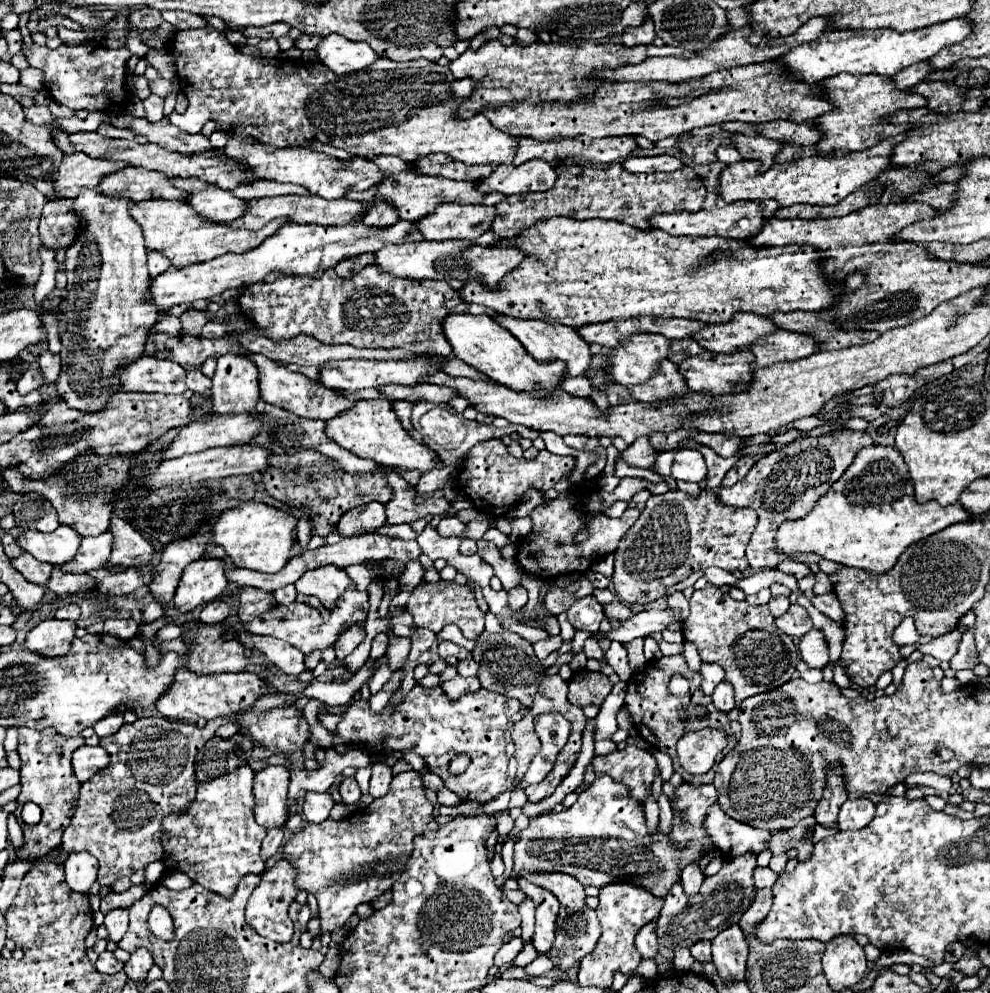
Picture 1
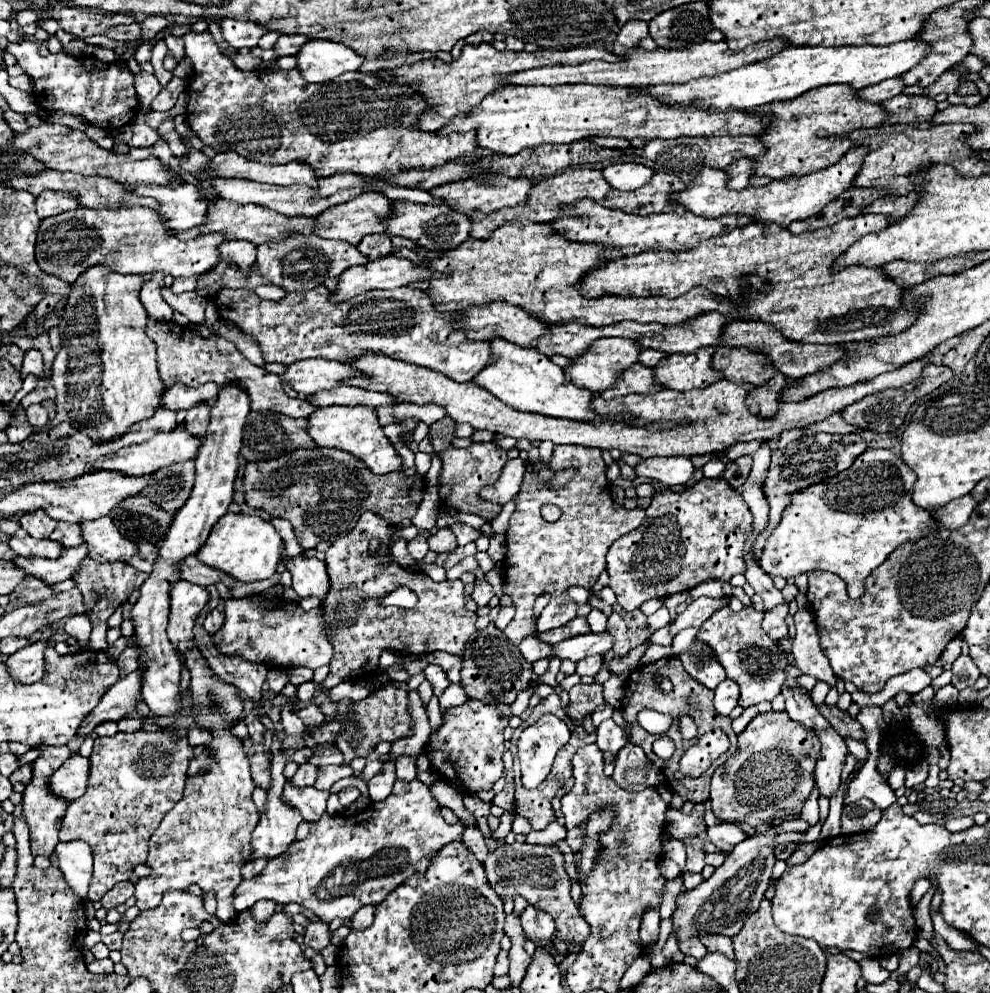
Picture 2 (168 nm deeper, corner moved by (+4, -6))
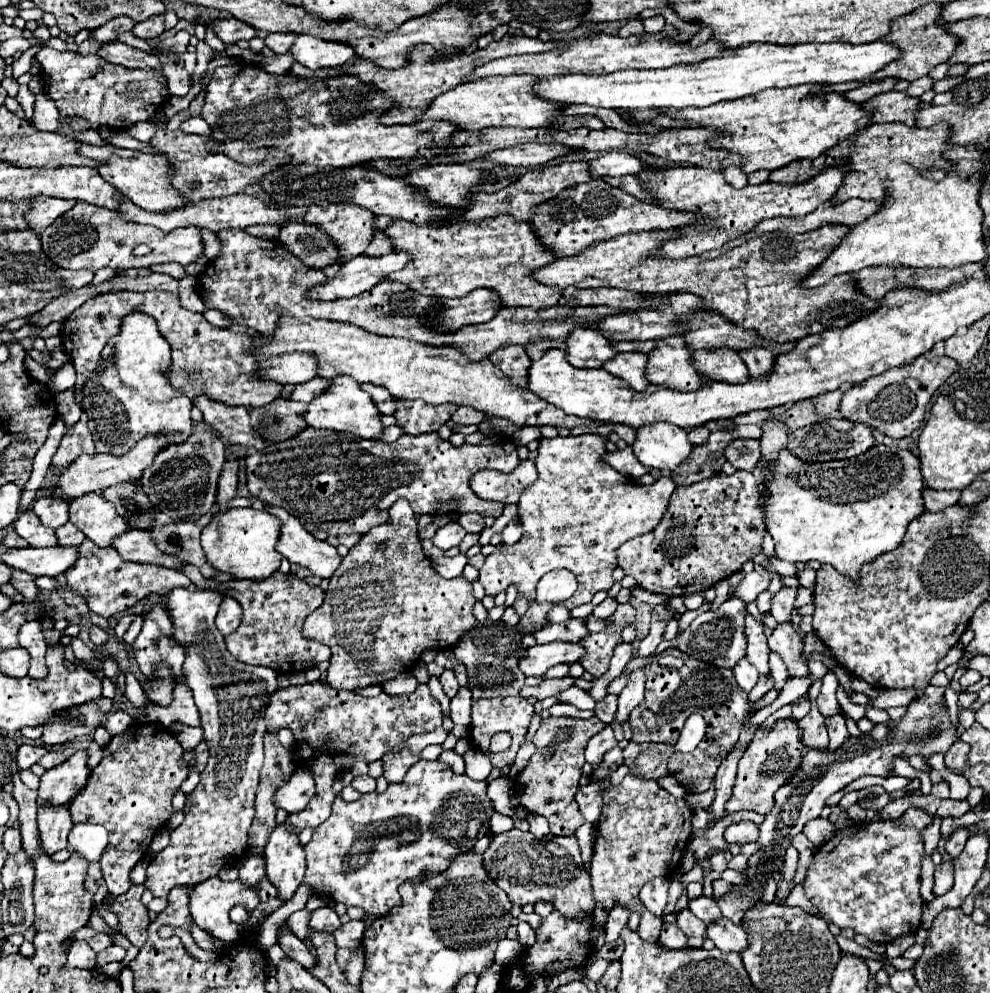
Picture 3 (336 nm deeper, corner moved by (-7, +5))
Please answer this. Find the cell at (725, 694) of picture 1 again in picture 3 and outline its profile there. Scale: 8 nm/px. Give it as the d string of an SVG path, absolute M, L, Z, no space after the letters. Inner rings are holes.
M742 658L742 660L734 666L734 676L736 676L738 684L740 684L746 692L750 692L750 688L754 688L754 684L756 684L756 680L758 680L758 670L756 670L746 658Z

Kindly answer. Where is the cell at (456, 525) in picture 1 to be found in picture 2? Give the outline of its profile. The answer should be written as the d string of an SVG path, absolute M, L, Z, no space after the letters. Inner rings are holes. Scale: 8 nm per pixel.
M449 527L439 529L435 535L429 537L429 547L435 553L443 553L443 551L455 551L455 535Z

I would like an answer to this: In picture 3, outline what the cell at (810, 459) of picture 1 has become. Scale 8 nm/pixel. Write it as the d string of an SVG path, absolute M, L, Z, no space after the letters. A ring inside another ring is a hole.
M822 420L816 424L808 424L804 428L798 428L788 436L788 448L802 460L816 460L816 462L826 462L826 460L844 460L852 456L860 456L866 450L874 446L874 436L872 430L866 424L856 424L850 420Z

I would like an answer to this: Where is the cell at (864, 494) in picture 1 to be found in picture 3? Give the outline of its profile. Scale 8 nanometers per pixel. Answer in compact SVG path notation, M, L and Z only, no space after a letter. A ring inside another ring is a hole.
M878 444L850 460L802 462L798 456L782 448L776 462L770 462L768 470L772 472L772 478L762 490L758 504L764 510L766 528L776 542L776 556L788 562L818 560L834 566L852 580L858 580L858 568L862 568L864 562L898 548L906 526L924 512L920 460L910 450Z

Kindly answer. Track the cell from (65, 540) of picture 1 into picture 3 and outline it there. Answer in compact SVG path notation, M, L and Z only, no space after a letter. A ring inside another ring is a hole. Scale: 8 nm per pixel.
M32 510L22 512L18 516L18 520L14 522L14 528L34 548L46 548L46 546L56 546L58 544L54 530L46 528Z

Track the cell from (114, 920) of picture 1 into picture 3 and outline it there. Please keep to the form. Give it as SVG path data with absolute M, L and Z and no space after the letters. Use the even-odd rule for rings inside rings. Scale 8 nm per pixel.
M132 886L126 894L116 896L116 900L110 906L110 910L118 917L118 932L126 936L136 948L144 946L150 923L148 909L140 902L142 892L144 892L144 886Z

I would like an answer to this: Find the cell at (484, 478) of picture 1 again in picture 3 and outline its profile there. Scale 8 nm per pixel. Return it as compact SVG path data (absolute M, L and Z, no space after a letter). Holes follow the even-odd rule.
M306 428L298 436L270 444L262 450L248 448L246 452L246 480L248 490L252 496L260 498L266 504L282 506L292 516L296 516L302 526L316 538L326 540L328 536L342 536L342 534L366 534L370 528L388 522L388 510L398 498L406 498L416 514L466 514L478 512L480 516L494 516L498 518L504 510L504 504L486 502L474 496L470 490L470 476L478 470L492 468L502 472L512 472L520 464L516 454L516 444L504 434L490 434L480 444L470 446L462 444L454 448L448 440L440 440L436 432L426 436L408 436L402 434L396 442L386 444L380 440L364 440L352 434L342 432L318 432L314 428Z

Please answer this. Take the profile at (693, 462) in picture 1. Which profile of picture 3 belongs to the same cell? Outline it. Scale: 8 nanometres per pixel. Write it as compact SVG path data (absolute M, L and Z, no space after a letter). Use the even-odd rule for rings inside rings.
M650 422L636 430L632 450L646 468L674 470L690 456L692 444L686 430L666 422Z

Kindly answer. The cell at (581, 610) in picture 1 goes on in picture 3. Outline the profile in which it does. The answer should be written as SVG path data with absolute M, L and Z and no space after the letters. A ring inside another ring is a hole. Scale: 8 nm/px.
M572 618L572 620L560 622L560 624L544 626L542 630L534 632L534 638L536 638L536 644L548 644L548 642L554 642L554 640L580 642L582 636L586 636L586 634L588 634L588 628L586 628L584 620Z

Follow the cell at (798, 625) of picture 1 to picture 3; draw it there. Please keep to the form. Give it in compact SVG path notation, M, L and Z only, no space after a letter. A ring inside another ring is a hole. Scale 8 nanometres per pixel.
M782 588L778 594L772 598L772 616L776 622L788 622L790 614L794 610L794 598L796 598L796 588Z

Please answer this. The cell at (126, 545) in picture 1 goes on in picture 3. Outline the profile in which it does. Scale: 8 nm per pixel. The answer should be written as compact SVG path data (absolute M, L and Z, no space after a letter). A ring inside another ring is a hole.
M86 494L78 500L72 500L68 512L70 522L98 546L110 546L112 540L128 528L114 504L104 500L100 494Z

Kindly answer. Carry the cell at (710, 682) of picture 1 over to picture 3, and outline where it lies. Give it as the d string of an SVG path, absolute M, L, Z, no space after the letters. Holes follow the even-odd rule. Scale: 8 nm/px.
M728 598L718 610L702 612L692 620L692 624L670 642L670 646L678 648L680 652L694 656L698 660L706 660L716 664L718 668L734 668L734 664L744 658L746 654L746 632L744 632L744 618L746 618L746 602L742 598Z

